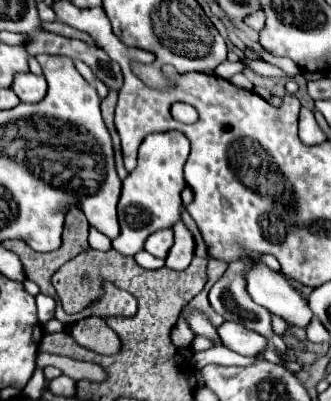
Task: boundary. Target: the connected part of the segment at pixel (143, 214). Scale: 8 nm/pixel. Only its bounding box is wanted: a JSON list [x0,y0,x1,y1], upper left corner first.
[112,131,190,269]

